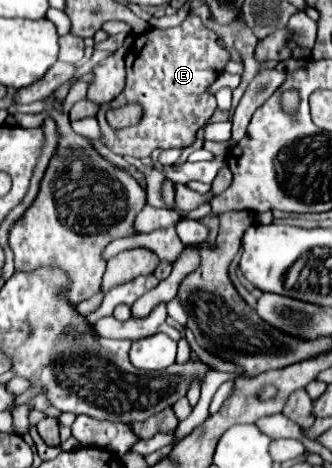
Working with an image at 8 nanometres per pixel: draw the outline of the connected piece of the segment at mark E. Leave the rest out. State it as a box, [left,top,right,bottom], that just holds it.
[97,16,229,158]

